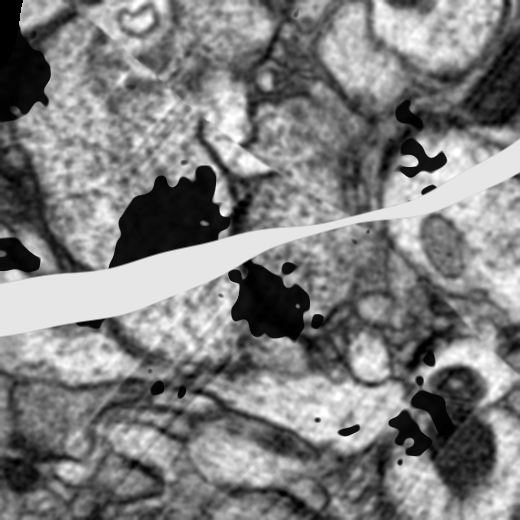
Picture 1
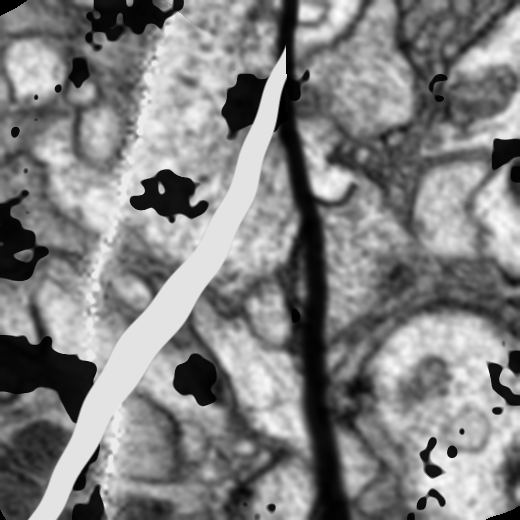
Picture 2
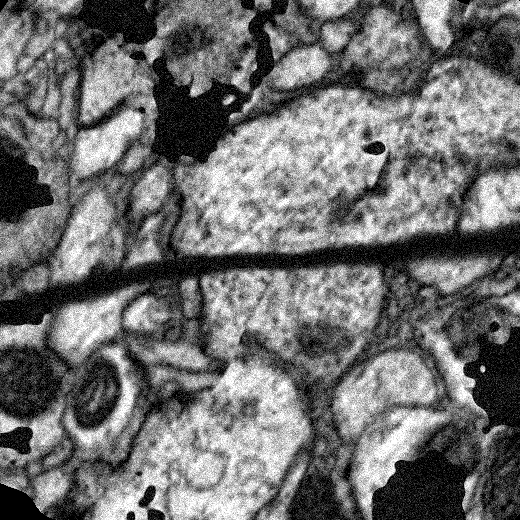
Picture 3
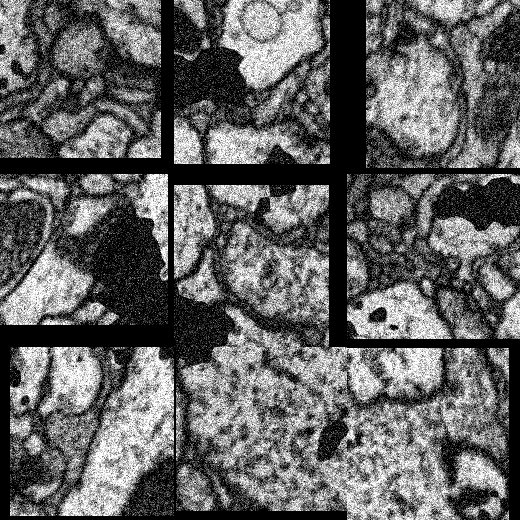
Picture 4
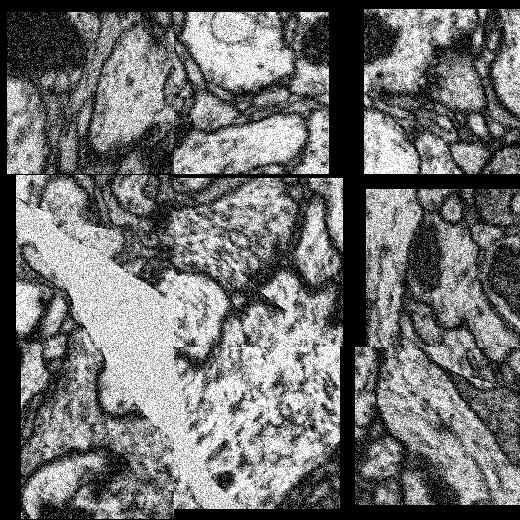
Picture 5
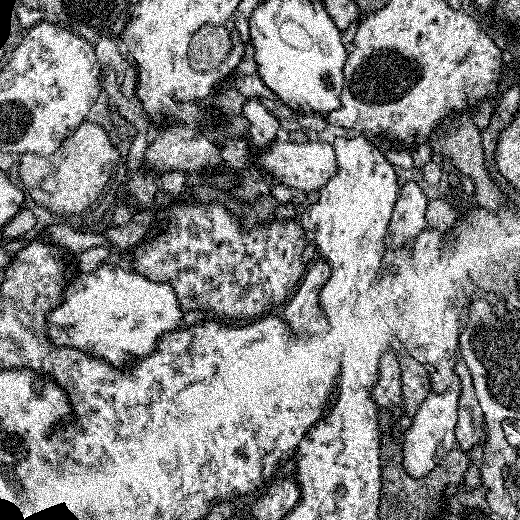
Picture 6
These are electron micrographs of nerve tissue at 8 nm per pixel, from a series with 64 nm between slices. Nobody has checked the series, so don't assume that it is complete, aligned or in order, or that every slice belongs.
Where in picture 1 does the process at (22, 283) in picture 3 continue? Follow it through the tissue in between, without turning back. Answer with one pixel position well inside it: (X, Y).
(307, 492)

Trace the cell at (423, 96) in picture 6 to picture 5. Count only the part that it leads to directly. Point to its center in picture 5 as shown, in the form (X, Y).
(389, 18)

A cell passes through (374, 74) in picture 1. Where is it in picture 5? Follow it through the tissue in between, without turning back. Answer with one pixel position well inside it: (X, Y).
(93, 233)

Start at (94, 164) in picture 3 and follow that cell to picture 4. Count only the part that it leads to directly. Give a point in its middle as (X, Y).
(74, 378)

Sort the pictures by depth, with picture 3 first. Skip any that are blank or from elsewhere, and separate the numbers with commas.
3, 2, 1, 6, 5, 4

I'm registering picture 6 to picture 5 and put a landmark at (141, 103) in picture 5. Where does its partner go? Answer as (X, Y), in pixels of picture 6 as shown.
(166, 58)

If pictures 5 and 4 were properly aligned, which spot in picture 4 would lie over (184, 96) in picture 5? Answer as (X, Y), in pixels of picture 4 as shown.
(298, 97)

